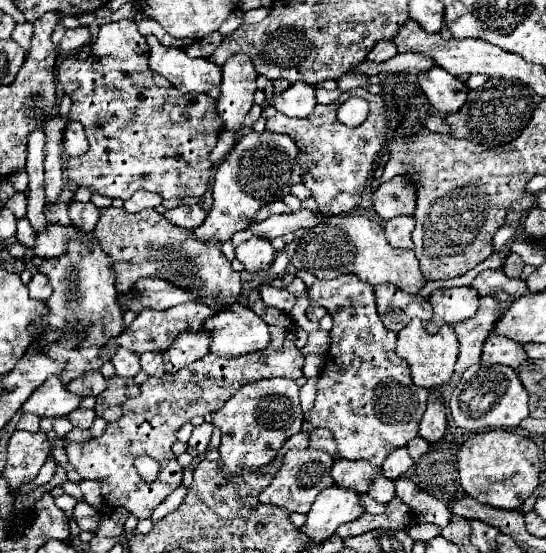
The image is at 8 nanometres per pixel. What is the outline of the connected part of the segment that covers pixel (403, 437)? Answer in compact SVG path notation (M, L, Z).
M353 274L337 276L333 280L315 280L307 290L307 298L329 310L333 316L331 346L325 354L325 368L317 380L317 400L309 416L305 418L313 426L329 428L339 446L341 458L347 460L369 460L373 466L381 468L389 452L397 446L405 446L419 432L419 420L425 412L427 390L417 388L409 376L409 366L395 356L393 346L397 334L387 330L377 314L373 286L365 284Z

